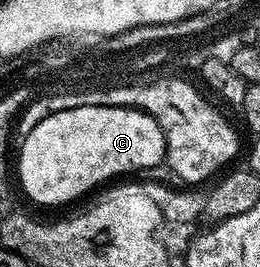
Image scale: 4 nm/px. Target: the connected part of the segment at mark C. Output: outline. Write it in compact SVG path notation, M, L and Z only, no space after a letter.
M85 105L50 112L25 135L19 148L19 184L39 204L67 204L114 176L162 165L167 154L161 126L138 108Z

